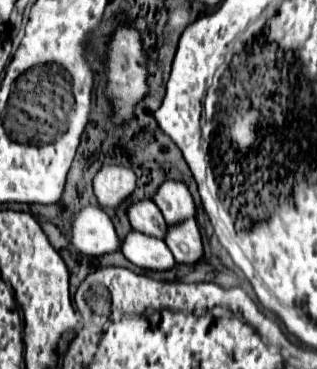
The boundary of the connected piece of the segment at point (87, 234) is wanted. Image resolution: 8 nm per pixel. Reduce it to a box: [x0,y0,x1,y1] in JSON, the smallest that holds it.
[70,205,120,257]

